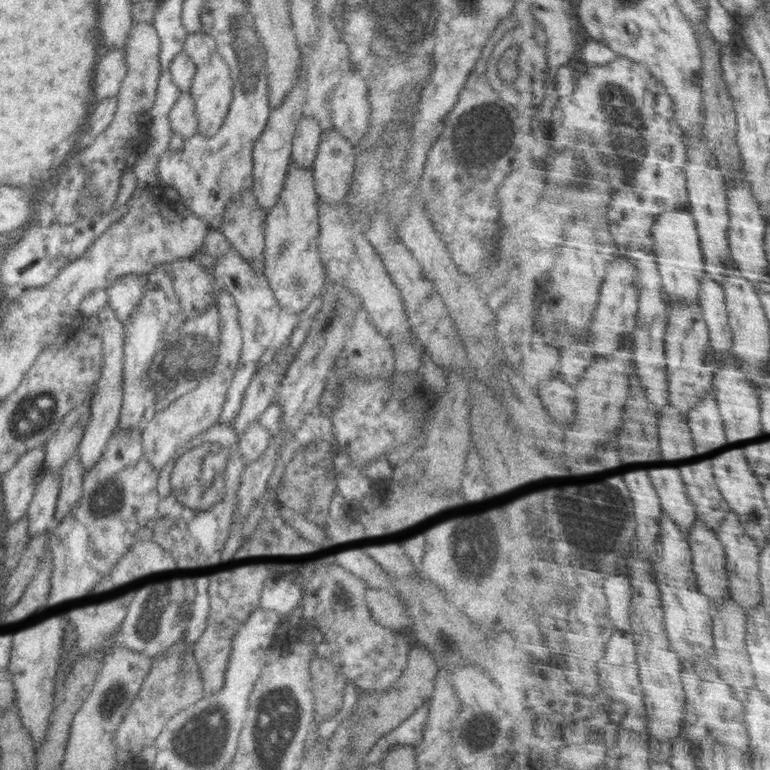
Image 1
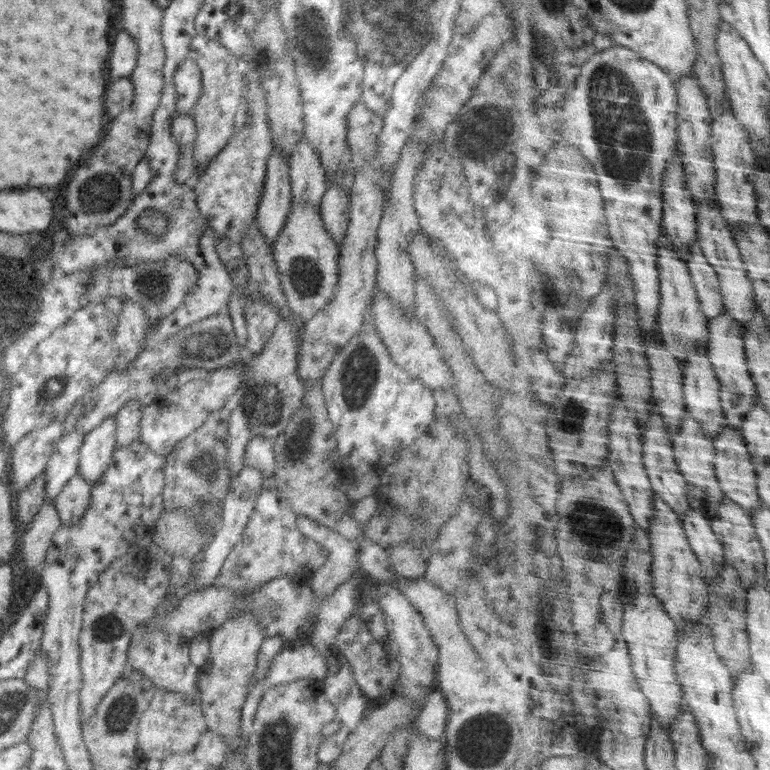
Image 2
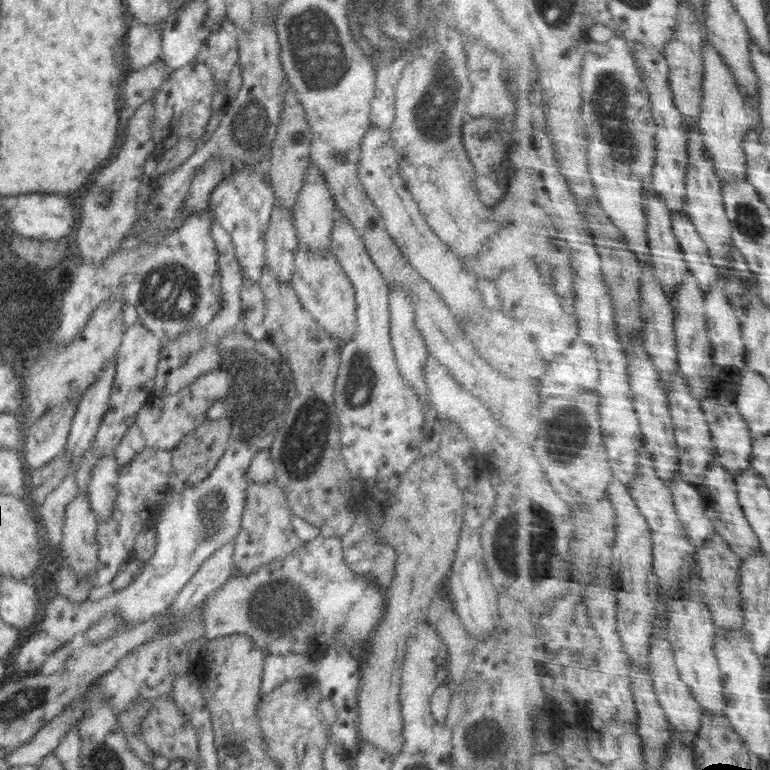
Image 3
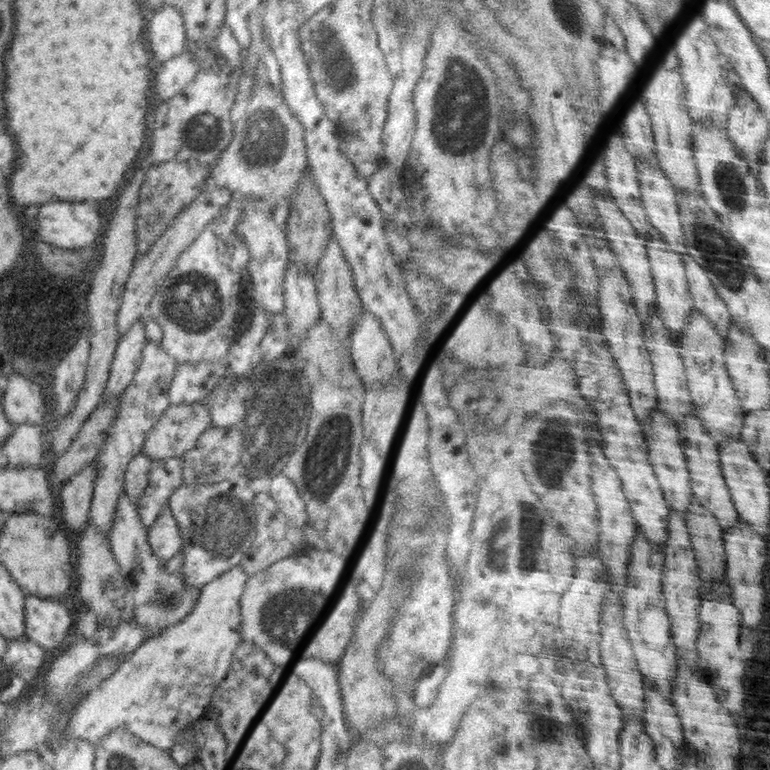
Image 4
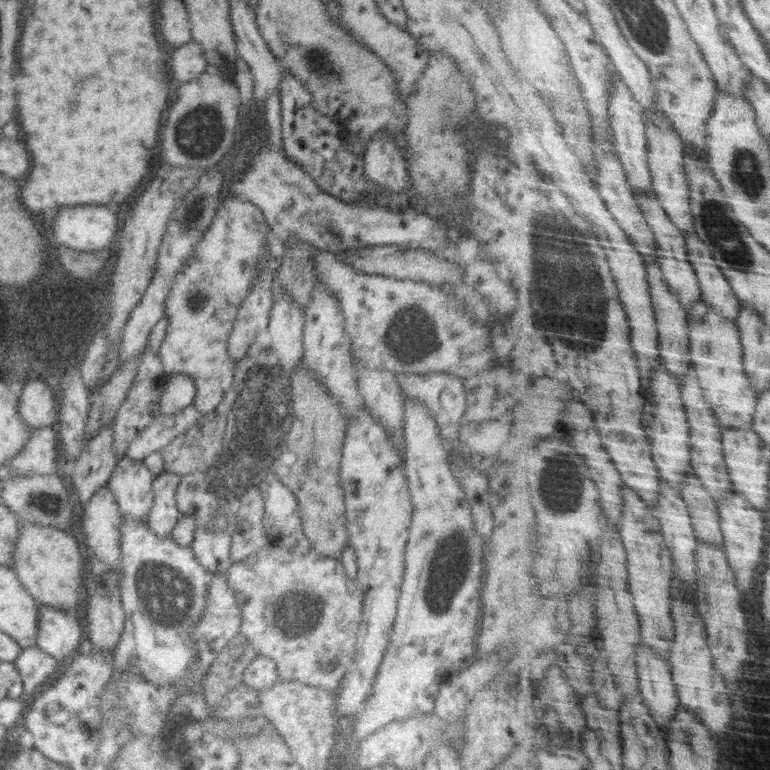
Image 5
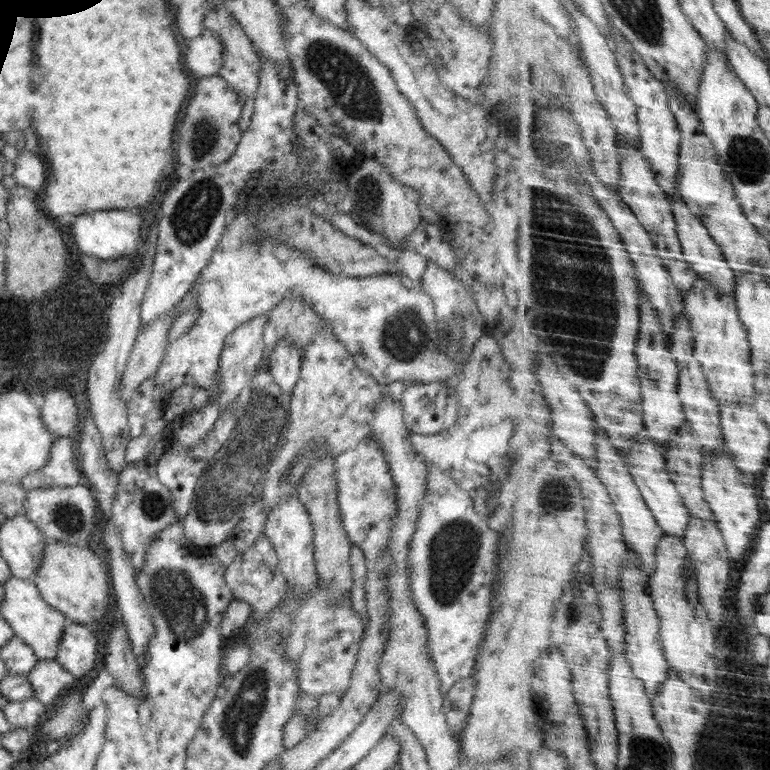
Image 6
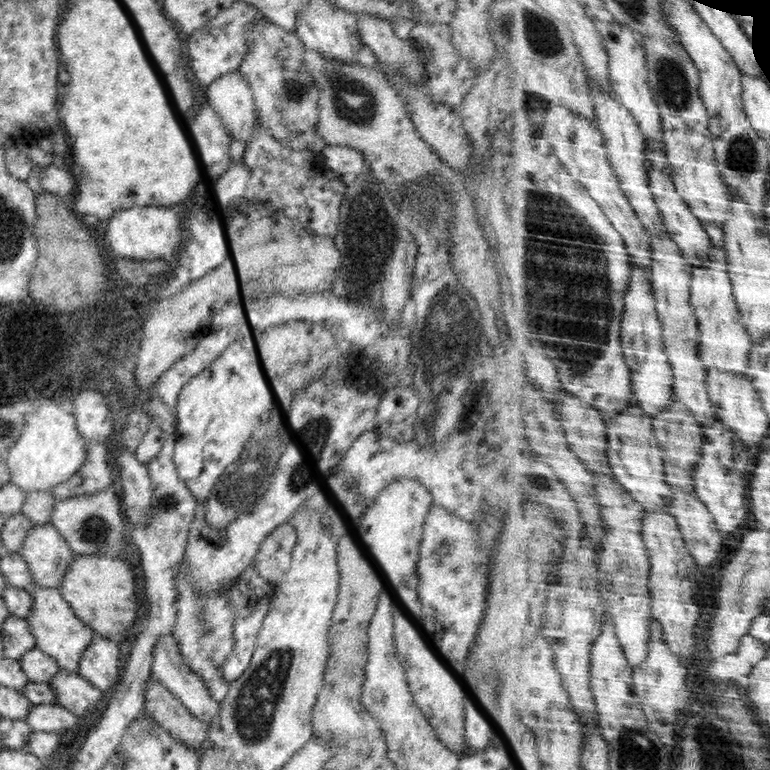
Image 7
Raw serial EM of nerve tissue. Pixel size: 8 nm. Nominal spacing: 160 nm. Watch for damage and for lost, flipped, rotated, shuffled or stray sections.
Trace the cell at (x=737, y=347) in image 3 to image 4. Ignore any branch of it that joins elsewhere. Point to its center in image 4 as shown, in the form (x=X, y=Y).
(x=709, y=300)

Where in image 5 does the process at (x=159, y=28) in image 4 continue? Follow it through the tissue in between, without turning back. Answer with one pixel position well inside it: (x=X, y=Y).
(x=174, y=20)

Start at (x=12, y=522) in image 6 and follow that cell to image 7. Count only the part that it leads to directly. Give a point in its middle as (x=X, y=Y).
(x=48, y=556)

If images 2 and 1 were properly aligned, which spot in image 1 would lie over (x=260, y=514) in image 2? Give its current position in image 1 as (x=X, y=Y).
(x=263, y=526)

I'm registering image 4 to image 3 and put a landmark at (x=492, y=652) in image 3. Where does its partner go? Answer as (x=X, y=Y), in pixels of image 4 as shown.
(x=479, y=644)

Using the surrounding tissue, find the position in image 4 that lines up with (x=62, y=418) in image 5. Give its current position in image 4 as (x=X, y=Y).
(x=68, y=422)

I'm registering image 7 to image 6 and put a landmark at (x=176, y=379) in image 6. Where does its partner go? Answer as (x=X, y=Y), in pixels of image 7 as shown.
(x=187, y=373)

